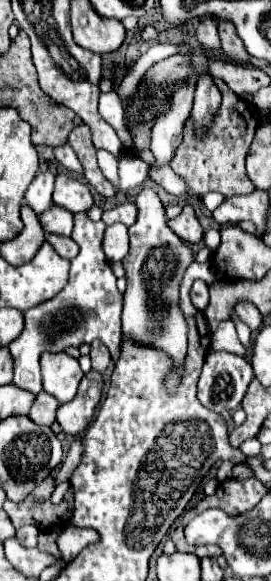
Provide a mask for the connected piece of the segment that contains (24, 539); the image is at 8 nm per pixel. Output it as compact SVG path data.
M25 525L17 531L17 539L25 547L37 547L37 535L39 535L39 531L33 525Z

